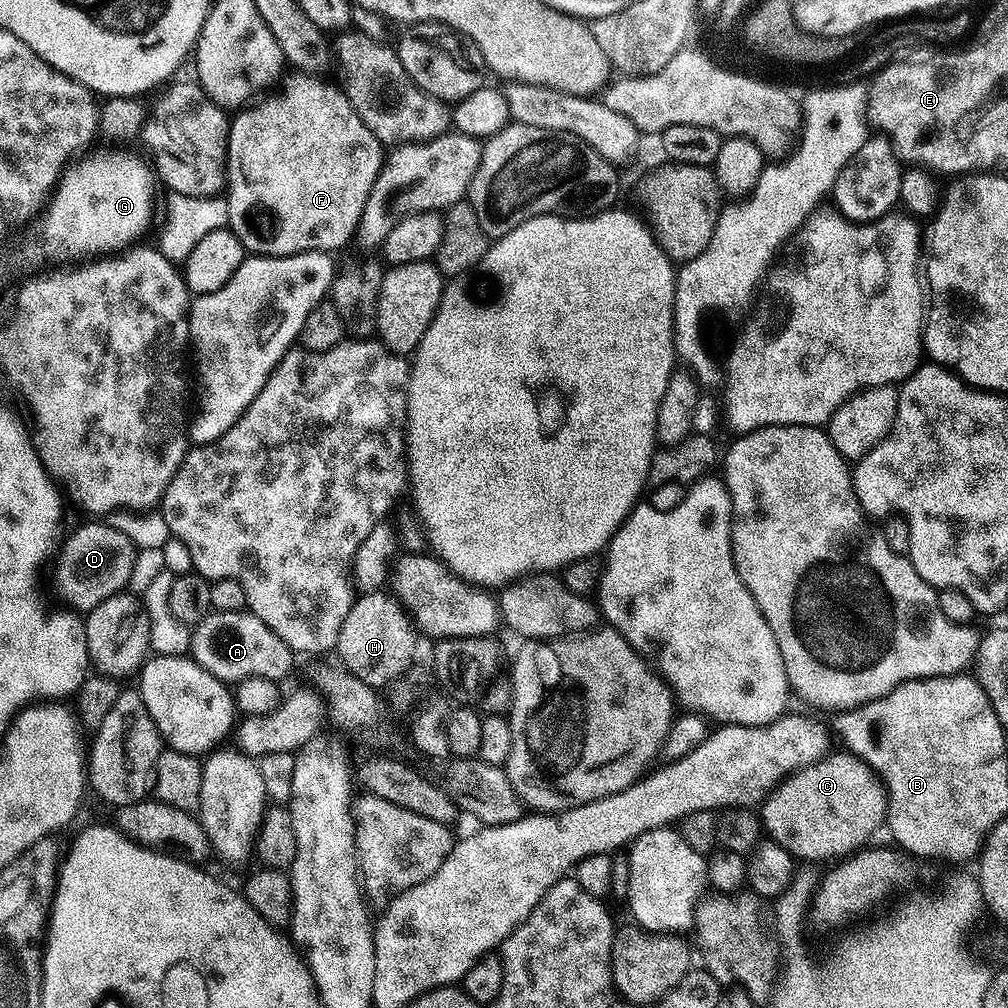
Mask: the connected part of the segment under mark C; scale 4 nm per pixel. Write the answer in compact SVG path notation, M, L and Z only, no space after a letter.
M829 751L818 762L799 768L762 801L758 815L767 839L781 844L797 861L847 858L861 851L867 840L885 827L888 789L884 781L860 756L839 751Z

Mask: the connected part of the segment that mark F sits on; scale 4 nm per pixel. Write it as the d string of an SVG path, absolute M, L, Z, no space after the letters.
M316 74L290 76L277 96L265 95L261 104L237 111L228 126L227 227L240 240L245 253L257 256L290 256L306 251L332 254L335 248L351 245L386 155L380 140L370 134L366 122L358 118L354 106L335 83L327 84Z

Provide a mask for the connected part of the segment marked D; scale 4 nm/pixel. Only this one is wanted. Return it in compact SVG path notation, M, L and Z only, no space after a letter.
M100 522L84 524L81 528L74 529L66 540L67 536L59 545L54 565L56 564L56 584L64 595L63 603L69 609L87 614L94 606L106 602L106 598L127 589L138 549L130 538L126 538L126 534L114 530L106 522Z

